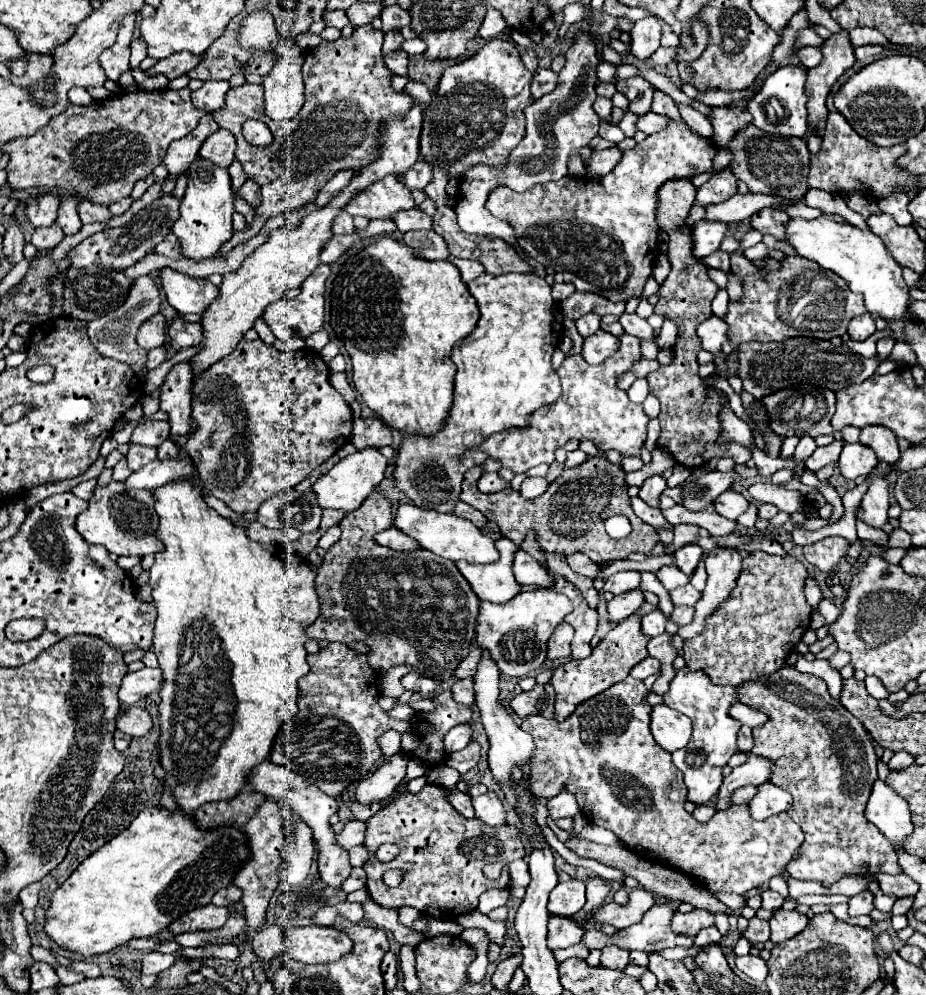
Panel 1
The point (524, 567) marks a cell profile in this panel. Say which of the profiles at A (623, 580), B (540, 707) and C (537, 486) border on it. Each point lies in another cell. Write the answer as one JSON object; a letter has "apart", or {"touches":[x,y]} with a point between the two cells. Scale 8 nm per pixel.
{"A":"apart","B":"apart","C":"apart"}

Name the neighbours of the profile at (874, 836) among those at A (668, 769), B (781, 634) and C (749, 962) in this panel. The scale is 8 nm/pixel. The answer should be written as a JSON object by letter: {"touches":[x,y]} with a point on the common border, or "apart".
{"A":{"touches":[798,826]},"B":{"touches":[762,675]},"C":"apart"}

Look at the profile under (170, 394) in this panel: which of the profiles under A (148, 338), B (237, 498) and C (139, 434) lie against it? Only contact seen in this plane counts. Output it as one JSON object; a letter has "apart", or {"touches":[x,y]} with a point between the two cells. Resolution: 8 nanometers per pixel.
{"A":"apart","B":{"touches":[190,396]},"C":{"touches":[169,427]}}

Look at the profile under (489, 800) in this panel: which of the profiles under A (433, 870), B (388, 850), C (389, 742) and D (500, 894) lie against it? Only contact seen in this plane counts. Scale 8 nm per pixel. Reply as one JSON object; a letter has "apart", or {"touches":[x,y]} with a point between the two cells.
{"A":{"touches":[489,825]},"B":"apart","C":"apart","D":"apart"}

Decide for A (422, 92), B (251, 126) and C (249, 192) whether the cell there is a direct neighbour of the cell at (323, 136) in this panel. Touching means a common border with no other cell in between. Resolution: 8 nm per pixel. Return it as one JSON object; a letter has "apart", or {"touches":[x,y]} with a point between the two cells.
{"A":{"touches":[409,95]},"B":{"touches":[265,125]},"C":{"touches":[259,189]}}

